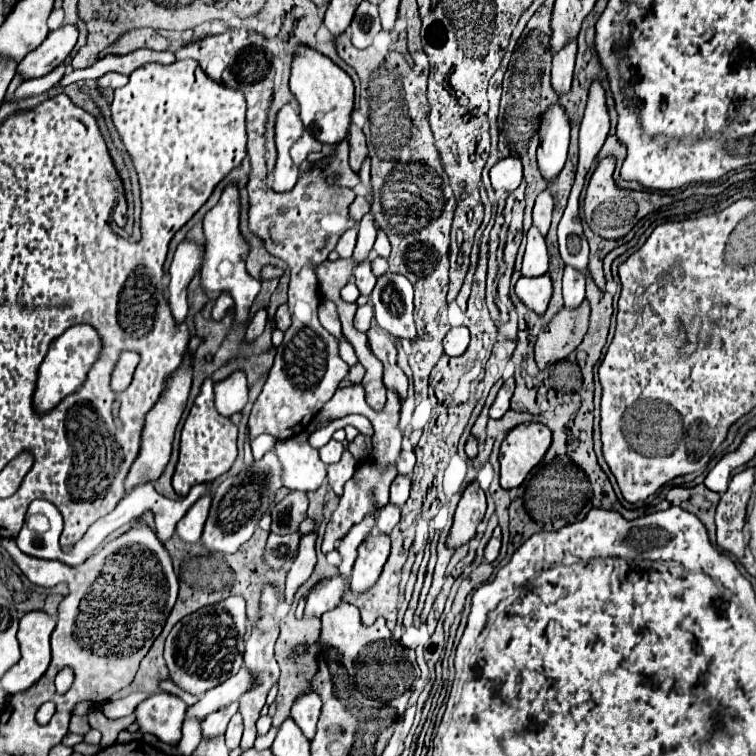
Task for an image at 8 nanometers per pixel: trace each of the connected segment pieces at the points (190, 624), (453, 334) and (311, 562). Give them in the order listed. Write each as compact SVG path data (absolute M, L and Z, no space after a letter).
M229 597L221 603L207 605L193 615L183 617L167 635L165 661L169 675L177 687L191 695L203 695L207 689L223 683L235 675L243 663L243 635L245 635L245 601L243 597Z
M453 327L445 339L443 339L443 347L447 355L461 355L469 345L469 329L467 327Z
M305 533L301 535L301 543L299 543L299 549L297 549L297 555L295 555L295 561L287 573L287 581L285 581L285 597L287 597L287 603L293 601L293 595L295 591L299 589L299 585L303 585L309 575L313 573L313 567L315 567L315 539L317 535L315 533Z

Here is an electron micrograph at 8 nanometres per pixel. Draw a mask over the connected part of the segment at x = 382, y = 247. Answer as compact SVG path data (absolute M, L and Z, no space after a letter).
M377 229L377 241L375 241L375 247L373 247L373 251L377 253L377 255L381 255L381 257L389 257L389 239L387 239L387 235L381 231L381 229Z

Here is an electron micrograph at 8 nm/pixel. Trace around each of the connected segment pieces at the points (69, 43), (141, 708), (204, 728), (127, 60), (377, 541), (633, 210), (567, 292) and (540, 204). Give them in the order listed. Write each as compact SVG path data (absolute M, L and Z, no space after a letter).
M63 25L51 31L47 39L23 59L23 65L19 65L17 71L25 79L47 75L69 57L77 43L77 37L79 37L77 25Z
M157 691L135 707L135 723L141 731L157 735L161 741L175 745L181 739L181 725L187 705L177 695Z
M231 703L229 707L211 713L211 717L207 717L207 719L201 723L201 737L203 737L203 739L211 739L211 737L217 737L217 735L225 733L227 723L229 723L231 715L237 711L237 707L239 707L239 703Z
M139 49L127 55L105 55L103 59L99 59L93 67L84 70L74 70L66 74L58 83L60 86L67 86L78 80L99 79L103 73L107 71L115 71L121 75L131 75L135 69L139 69L145 63L173 63L175 57L171 51L153 51L153 49Z
M373 533L359 545L359 557L353 565L353 575L351 575L351 591L355 595L361 595L369 591L377 579L381 577L383 565L387 563L389 557L389 537L383 537L381 533Z
M613 157L603 159L587 187L585 195L585 221L591 227L591 231L603 239L623 239L645 215L661 207L661 195L649 193L649 191L631 191L631 189L619 189L613 181L613 173L605 171L605 167L615 167Z
M565 267L565 273L563 273L563 301L565 301L565 307L575 309L583 303L583 299L585 299L585 275L577 269Z
M545 189L539 193L533 207L533 225L539 229L543 237L547 237L547 231L551 225L551 211L553 211L553 199L551 199L549 189Z

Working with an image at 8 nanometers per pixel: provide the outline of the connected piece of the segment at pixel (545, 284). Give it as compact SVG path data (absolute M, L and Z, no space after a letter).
M545 273L543 277L521 277L515 285L517 297L537 315L543 315L547 311L549 299L551 299L551 279Z

